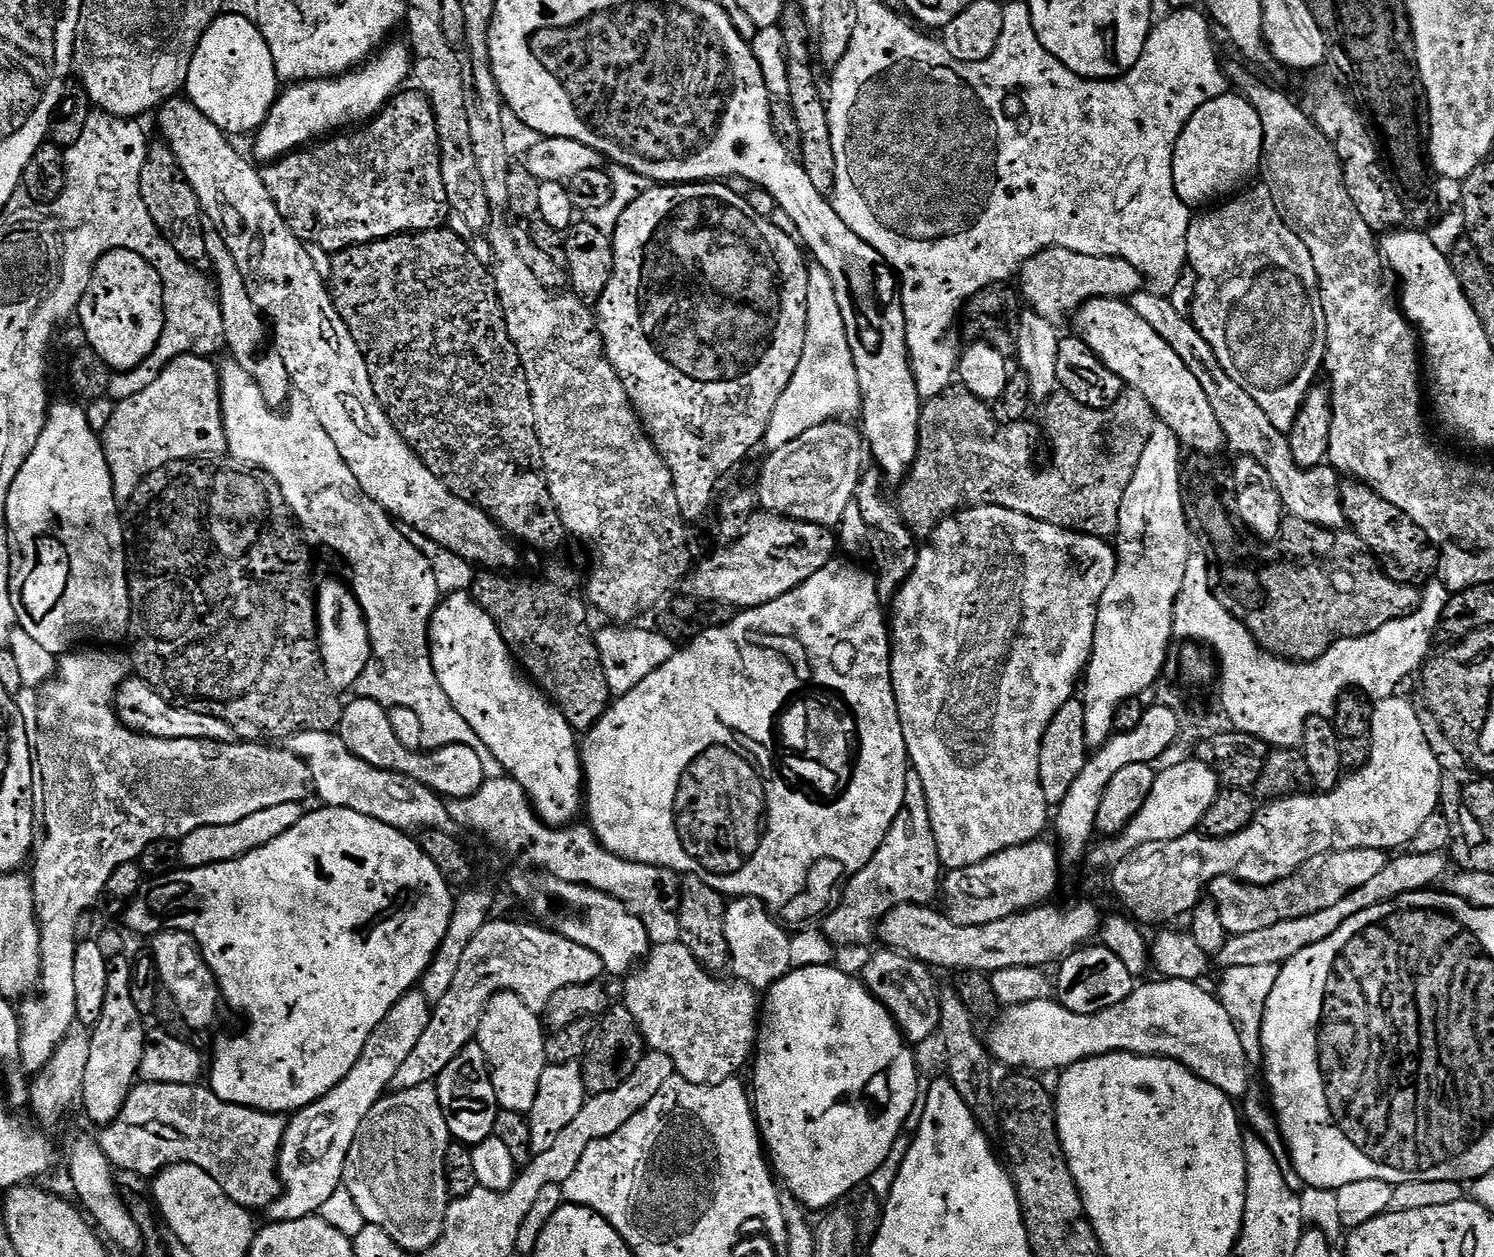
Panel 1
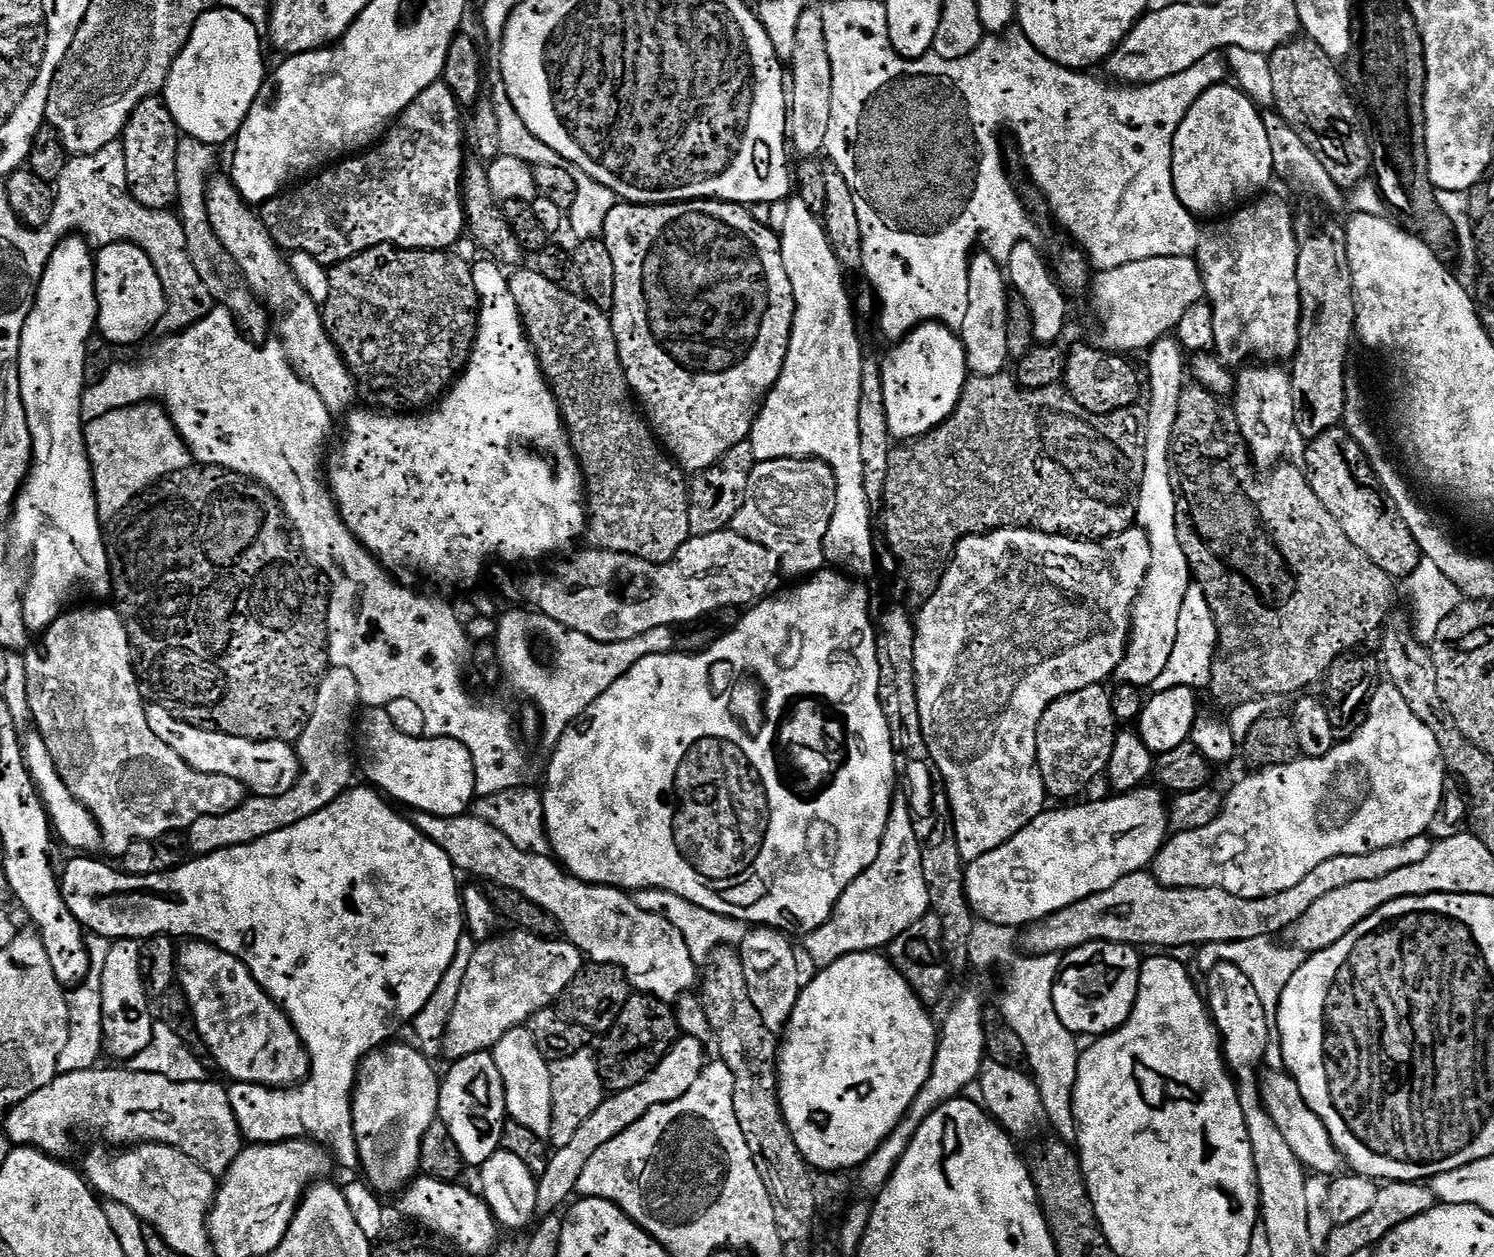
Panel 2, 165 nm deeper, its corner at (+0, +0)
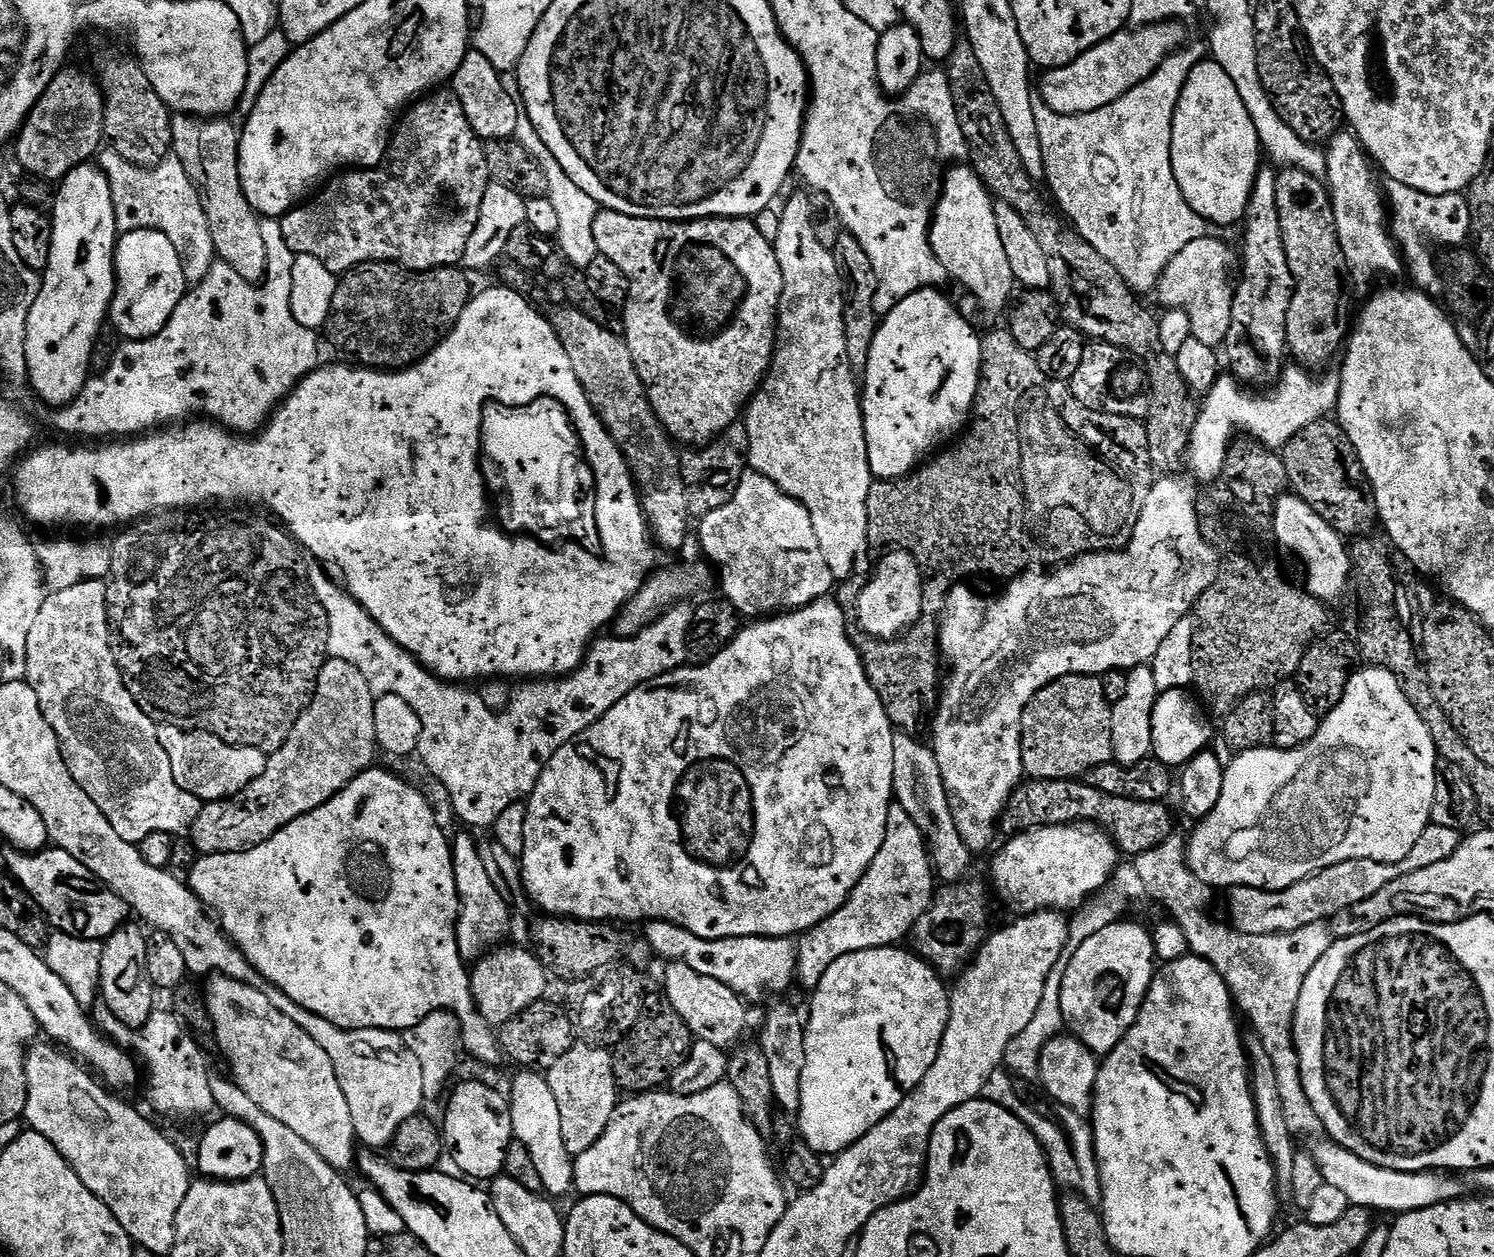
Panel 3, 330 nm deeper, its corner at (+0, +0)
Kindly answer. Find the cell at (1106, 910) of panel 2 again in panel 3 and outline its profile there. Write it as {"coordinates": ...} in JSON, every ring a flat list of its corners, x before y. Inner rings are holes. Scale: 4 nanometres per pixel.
{"coordinates":[[1431,823,1426,826,1422,838,1414,842,1414,850,1410,850,1410,854,1397,864,1383,864,1373,860,1351,860,1338,862,1338,866,1330,866,1326,870,1315,872,1313,876,1307,876,1302,882,1294,882,1294,886,1286,886,1277,892,1268,892,1265,888,1233,888,1227,893,1229,916,1227,919,1232,927,1237,928,1242,934,1282,934,1302,930,1302,926,1323,924,1331,921,1332,917,1337,916,1342,910,1355,906,1358,902,1366,902,1366,898,1378,894,1382,886,1390,886,1390,882,1394,882,1399,876,1405,876,1414,870,1422,870,1426,866,1434,866,1434,862,1446,862,1446,858,1450,858,1450,854,1458,850,1461,839,1462,833,1458,830,1450,830,1450,826]]}

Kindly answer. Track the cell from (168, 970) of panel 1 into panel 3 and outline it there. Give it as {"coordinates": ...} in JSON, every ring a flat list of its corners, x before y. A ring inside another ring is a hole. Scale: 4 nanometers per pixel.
{"coordinates":[[213,975,207,981,206,999,210,1018,216,1031,215,1047,220,1048,222,1055,228,1059,231,1079,270,1118,278,1118,282,1126,290,1126,302,1142,310,1147,337,1172,347,1173,347,1168,357,1163,358,1141,354,1122,350,1118,350,1105,346,1102,346,1094,342,1094,342,1086,338,1086,338,1074,334,1074,334,1062,330,1062,330,1054,314,1042,296,1022,286,1018,266,994,246,984,225,976]]}

